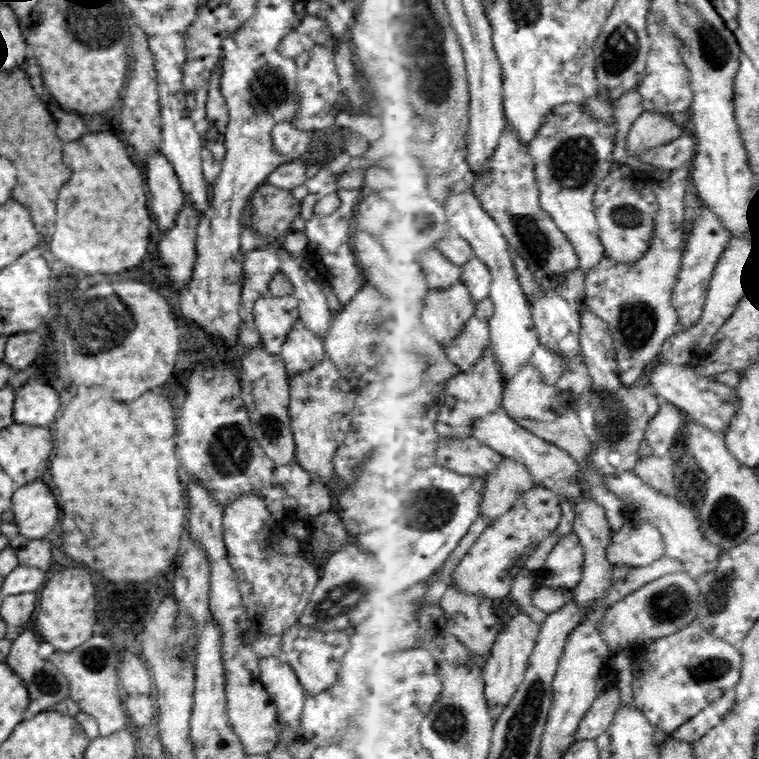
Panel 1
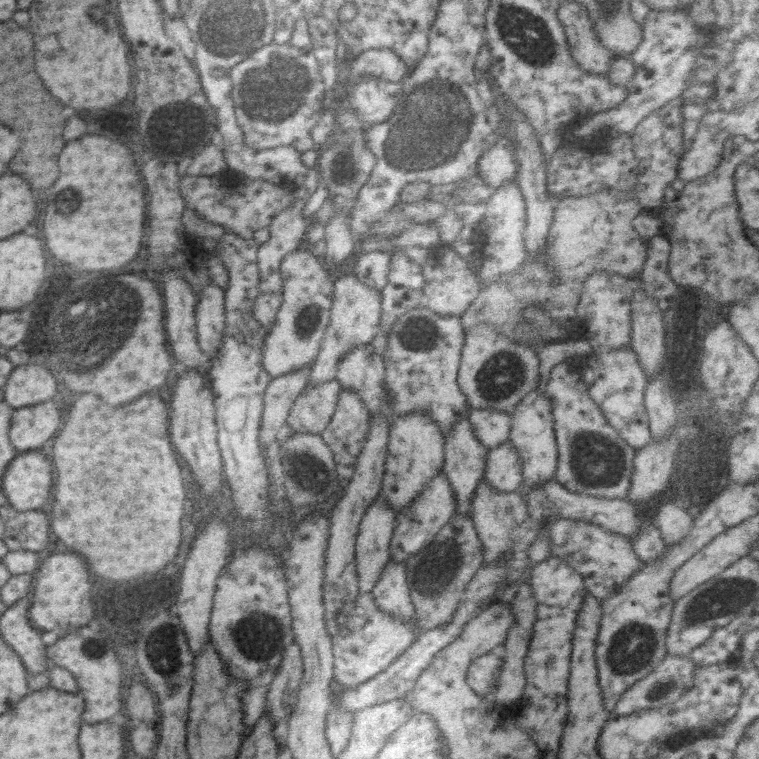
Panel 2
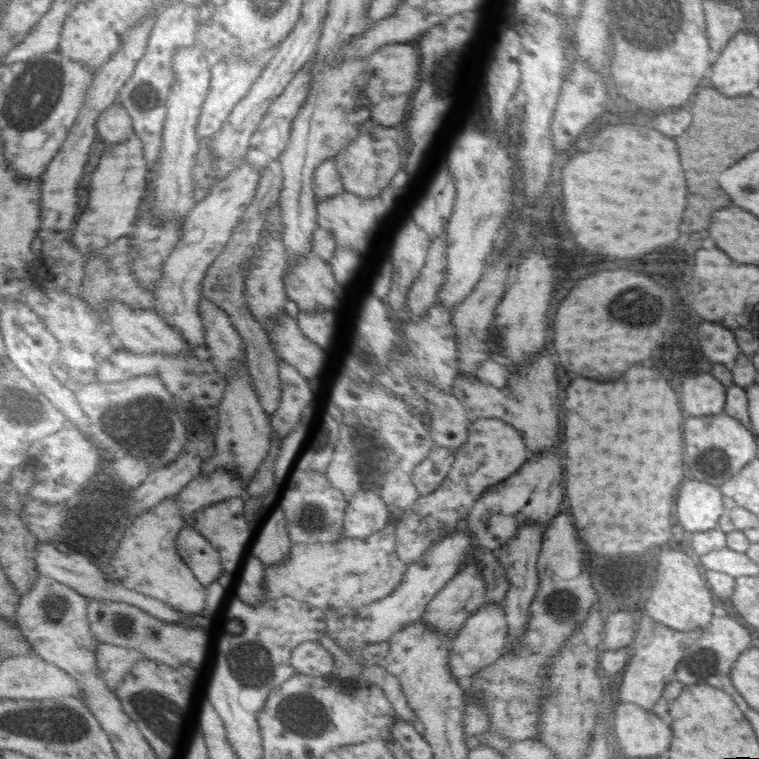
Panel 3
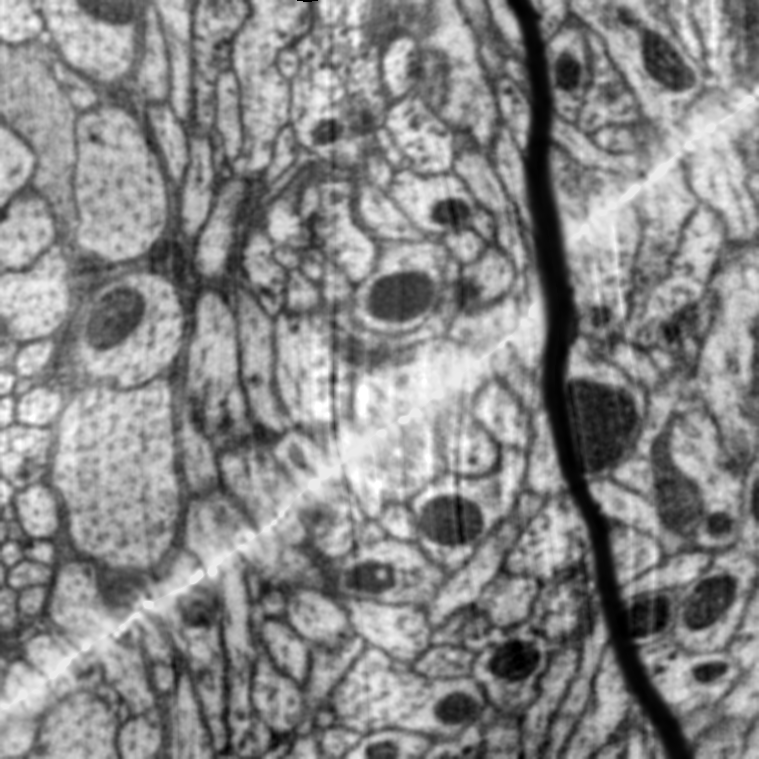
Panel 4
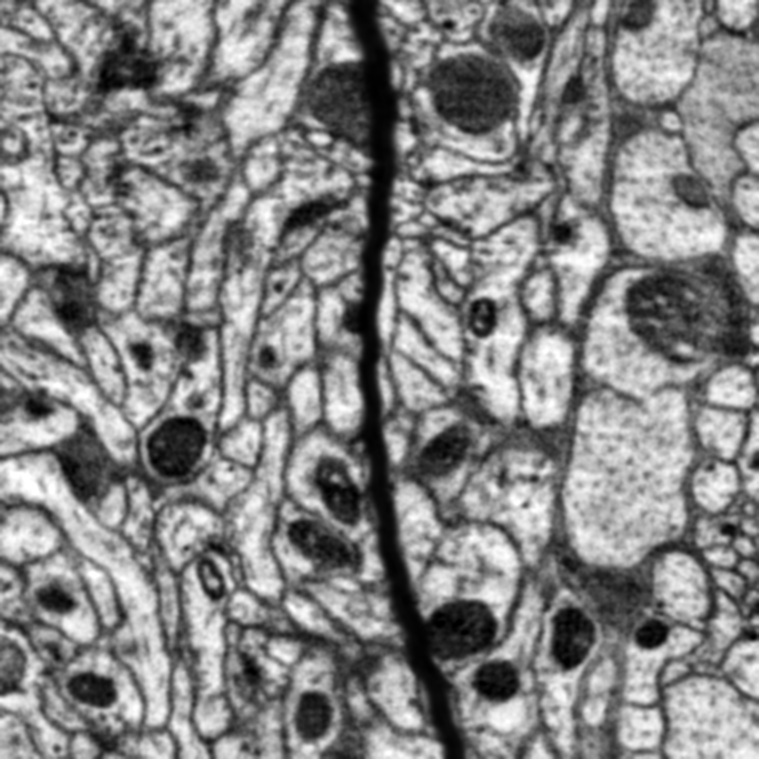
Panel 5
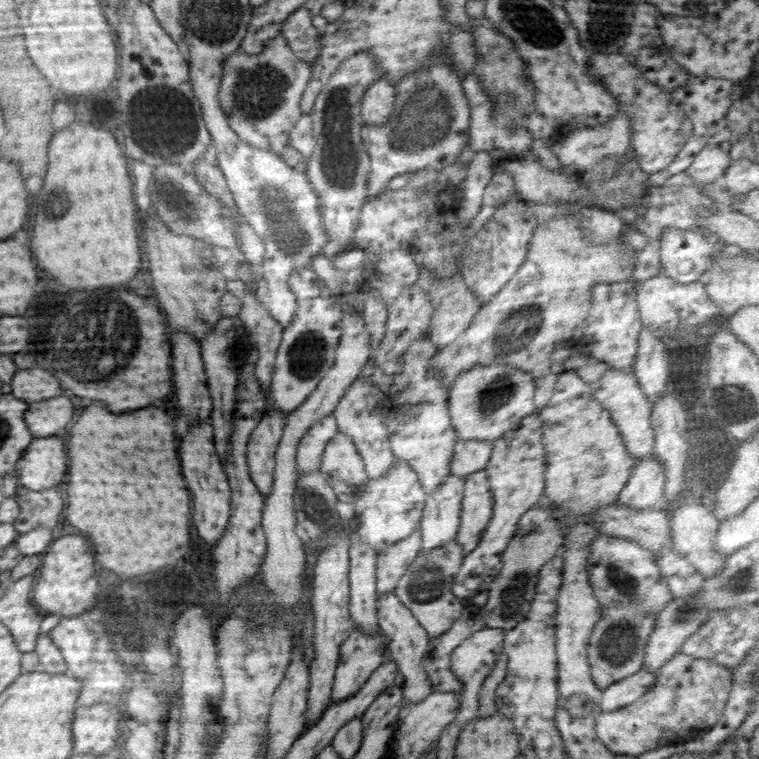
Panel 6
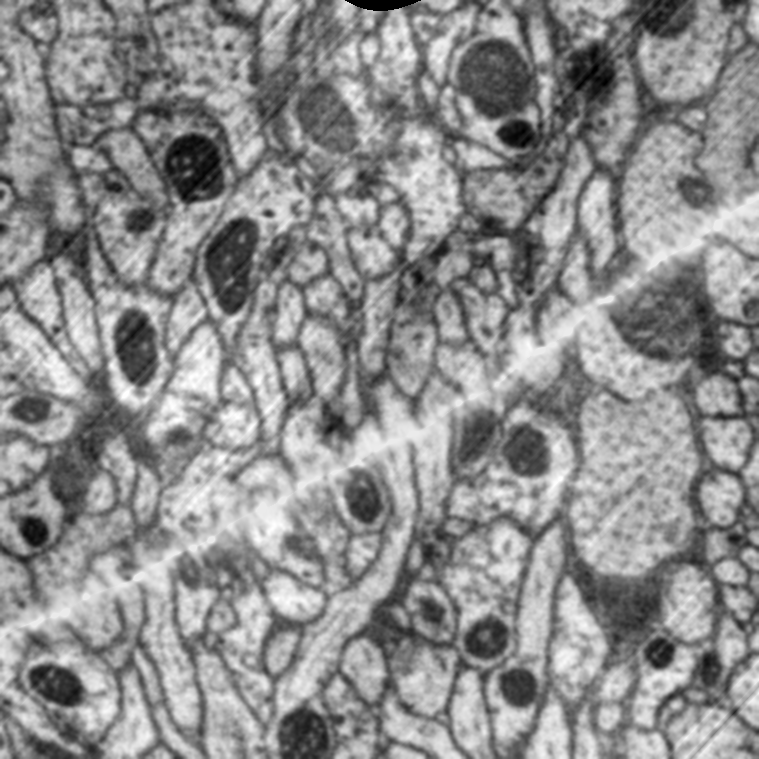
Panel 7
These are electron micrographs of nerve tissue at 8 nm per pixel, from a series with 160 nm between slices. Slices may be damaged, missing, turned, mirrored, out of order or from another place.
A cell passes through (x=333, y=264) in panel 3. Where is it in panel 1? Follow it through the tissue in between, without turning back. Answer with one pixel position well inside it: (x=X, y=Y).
(x=440, y=273)

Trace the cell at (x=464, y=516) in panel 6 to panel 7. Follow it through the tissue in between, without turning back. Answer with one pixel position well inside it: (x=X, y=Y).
(x=231, y=426)

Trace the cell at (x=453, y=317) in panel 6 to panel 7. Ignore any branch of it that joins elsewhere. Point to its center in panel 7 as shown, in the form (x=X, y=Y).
(x=309, y=262)

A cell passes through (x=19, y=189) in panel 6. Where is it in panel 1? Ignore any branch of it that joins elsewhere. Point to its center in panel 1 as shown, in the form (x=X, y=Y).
(x=0, y=242)

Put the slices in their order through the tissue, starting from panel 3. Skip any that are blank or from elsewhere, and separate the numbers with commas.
3, 4, 1, 7, 5, 2, 6

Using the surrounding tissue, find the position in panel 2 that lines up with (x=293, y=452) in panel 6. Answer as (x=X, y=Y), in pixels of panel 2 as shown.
(x=296, y=432)

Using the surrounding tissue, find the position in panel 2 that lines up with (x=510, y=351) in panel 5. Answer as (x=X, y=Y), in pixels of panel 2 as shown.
(x=227, y=356)

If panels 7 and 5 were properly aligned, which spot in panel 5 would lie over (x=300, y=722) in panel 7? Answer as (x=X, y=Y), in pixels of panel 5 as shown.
(x=307, y=701)

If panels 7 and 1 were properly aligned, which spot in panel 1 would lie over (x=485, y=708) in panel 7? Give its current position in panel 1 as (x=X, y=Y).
(x=267, y=713)

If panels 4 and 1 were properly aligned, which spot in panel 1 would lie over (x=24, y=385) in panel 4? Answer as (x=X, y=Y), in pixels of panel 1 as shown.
(x=20, y=385)

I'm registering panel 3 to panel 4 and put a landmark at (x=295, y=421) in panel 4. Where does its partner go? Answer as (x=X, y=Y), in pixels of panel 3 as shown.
(x=451, y=438)

